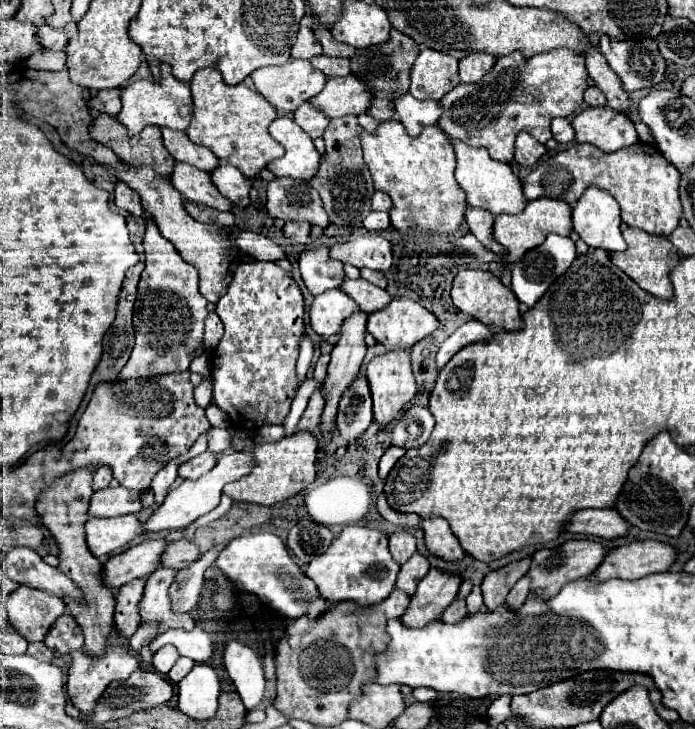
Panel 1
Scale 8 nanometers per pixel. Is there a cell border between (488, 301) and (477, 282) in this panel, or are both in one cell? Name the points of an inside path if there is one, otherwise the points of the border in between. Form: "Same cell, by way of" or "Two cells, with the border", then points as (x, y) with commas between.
Same cell, by way of (481, 292)

